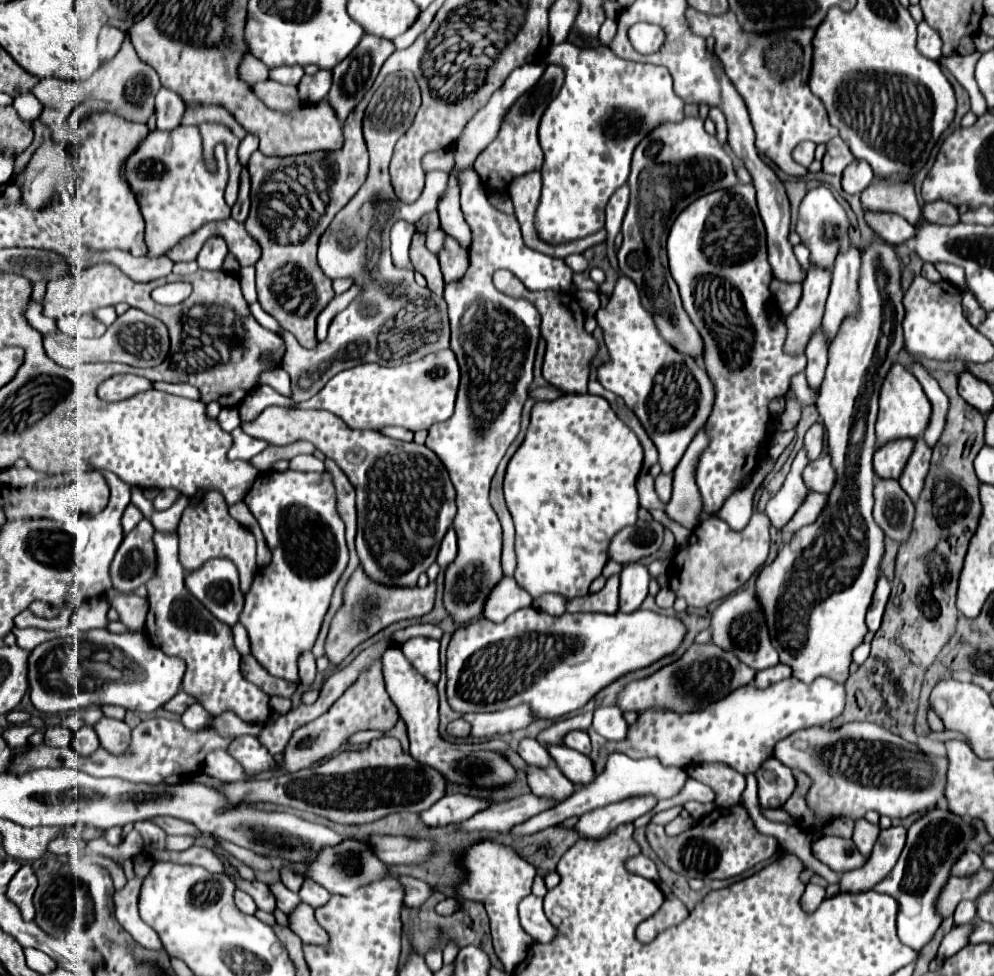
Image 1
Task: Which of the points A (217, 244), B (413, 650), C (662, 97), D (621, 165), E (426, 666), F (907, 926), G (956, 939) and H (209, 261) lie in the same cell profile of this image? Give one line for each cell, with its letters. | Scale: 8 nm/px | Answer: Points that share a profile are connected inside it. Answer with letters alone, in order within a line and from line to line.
A H
B E
C D
F
G

